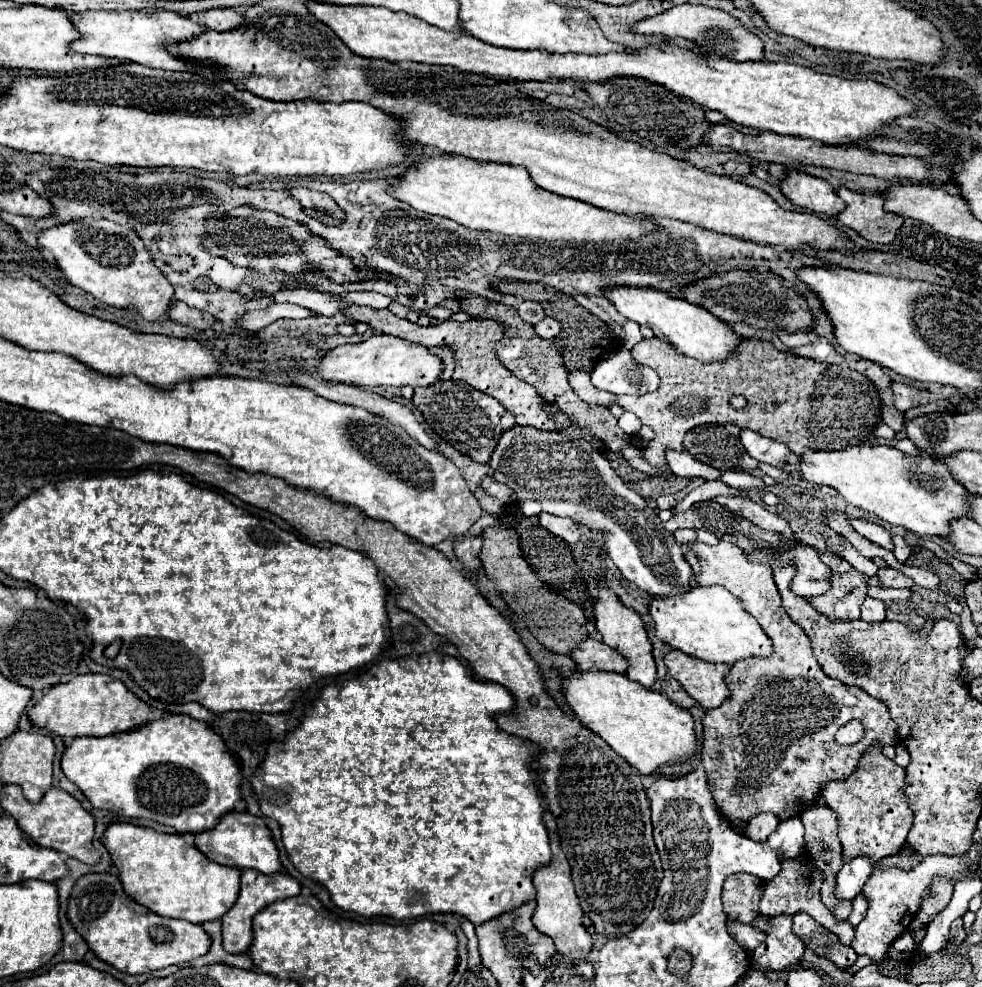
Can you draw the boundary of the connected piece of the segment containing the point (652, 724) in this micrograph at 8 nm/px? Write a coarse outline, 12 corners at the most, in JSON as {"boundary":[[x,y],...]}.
{"boundary":[[625,674],[561,684],[579,722],[641,774],[691,762],[693,718]]}

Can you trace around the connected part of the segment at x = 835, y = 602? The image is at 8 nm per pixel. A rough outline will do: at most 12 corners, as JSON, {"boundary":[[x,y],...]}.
{"boundary":[[831,570],[829,592],[807,598],[829,620],[857,620],[867,576]]}

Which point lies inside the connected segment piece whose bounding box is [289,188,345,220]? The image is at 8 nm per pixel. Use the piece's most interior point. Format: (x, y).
(312, 199)

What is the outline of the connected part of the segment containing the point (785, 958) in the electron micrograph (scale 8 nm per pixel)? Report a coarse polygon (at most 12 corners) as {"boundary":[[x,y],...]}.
{"boundary":[[773,916],[751,952],[759,970],[785,970],[803,956],[791,916]]}

